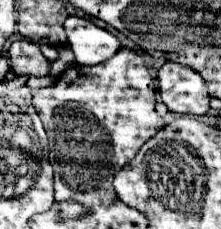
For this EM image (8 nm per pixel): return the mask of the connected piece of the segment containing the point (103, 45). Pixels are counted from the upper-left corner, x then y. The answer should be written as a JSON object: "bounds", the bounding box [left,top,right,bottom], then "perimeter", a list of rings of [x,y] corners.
{"bounds":[63,16,121,66],"perimeter":[[[69,16],[63,28],[67,32],[69,46],[75,54],[75,62],[81,66],[101,64],[121,48],[119,40],[111,32],[95,26],[85,18]]]}

